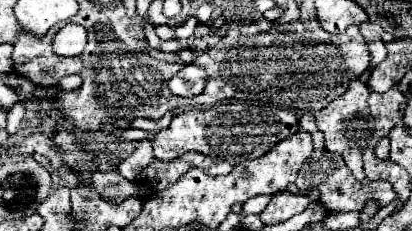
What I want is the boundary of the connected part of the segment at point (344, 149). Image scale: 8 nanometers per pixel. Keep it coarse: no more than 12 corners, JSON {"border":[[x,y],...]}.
{"border":[[356,79],[314,111],[328,151],[364,179],[362,149],[374,133],[368,87]]}

